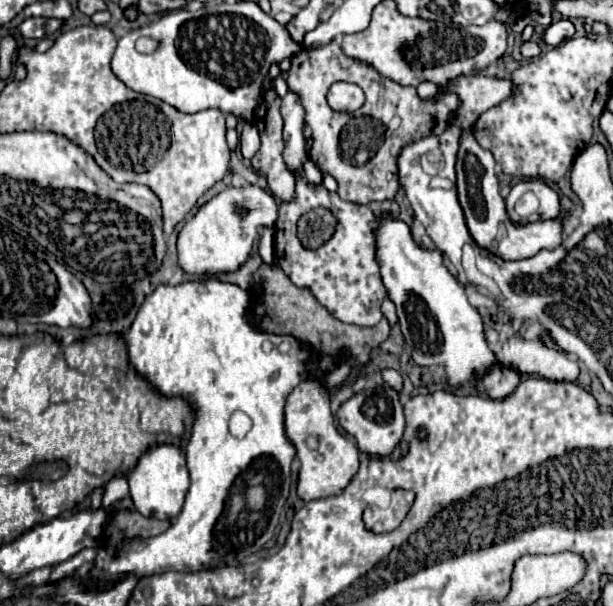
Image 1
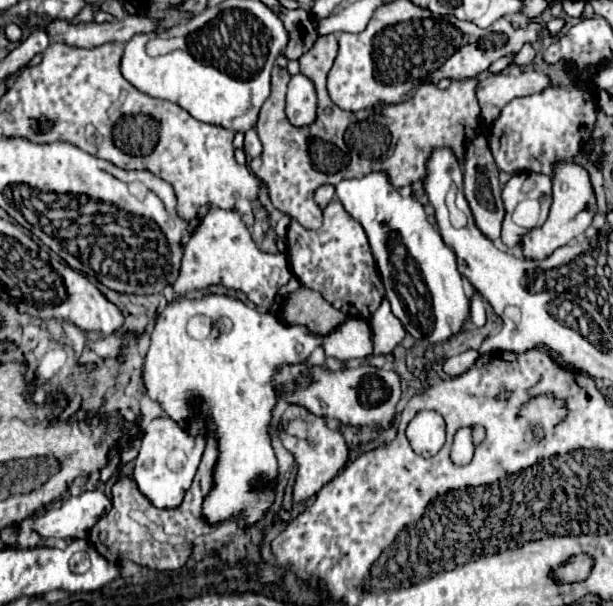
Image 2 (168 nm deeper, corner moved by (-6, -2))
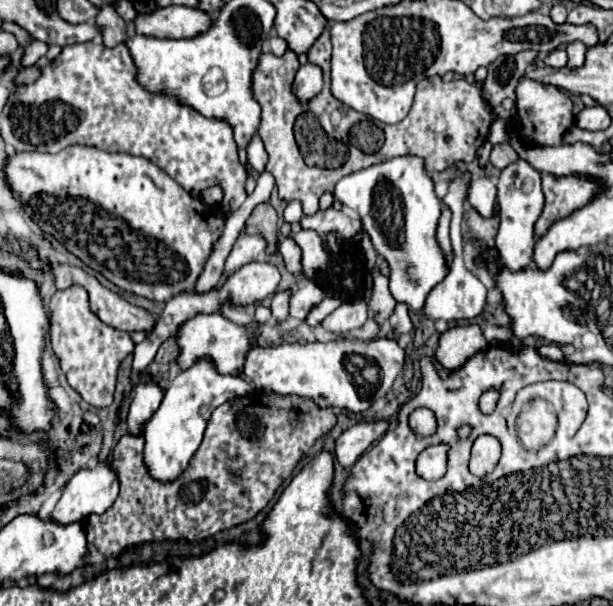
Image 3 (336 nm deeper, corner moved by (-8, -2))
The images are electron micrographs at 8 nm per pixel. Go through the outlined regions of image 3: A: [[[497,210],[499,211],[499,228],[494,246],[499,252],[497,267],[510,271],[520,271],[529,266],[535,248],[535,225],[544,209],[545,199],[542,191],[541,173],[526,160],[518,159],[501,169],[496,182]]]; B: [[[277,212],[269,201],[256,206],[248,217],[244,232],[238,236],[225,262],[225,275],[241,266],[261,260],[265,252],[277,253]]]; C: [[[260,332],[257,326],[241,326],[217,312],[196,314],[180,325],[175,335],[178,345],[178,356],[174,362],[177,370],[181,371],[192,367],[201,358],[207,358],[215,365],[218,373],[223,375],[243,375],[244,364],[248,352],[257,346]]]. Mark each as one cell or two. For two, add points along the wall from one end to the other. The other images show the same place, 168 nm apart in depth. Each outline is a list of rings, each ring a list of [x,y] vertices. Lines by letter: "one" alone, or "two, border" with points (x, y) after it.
A: one
B: two, border (244, 232), (260, 234), (267, 241), (266, 251)
C: one

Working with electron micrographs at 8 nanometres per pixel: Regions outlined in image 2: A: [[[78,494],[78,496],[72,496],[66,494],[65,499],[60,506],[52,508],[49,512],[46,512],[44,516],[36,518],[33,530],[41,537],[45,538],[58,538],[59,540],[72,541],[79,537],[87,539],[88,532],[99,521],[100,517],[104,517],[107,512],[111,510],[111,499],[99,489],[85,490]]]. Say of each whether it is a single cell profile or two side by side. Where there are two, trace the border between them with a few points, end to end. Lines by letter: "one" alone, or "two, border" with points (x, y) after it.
A: one

